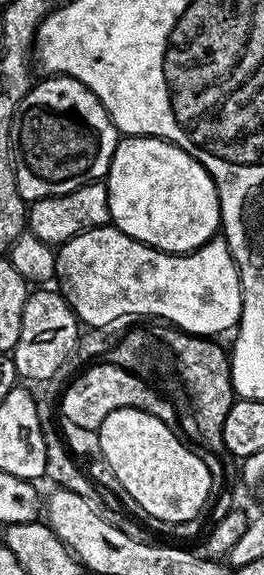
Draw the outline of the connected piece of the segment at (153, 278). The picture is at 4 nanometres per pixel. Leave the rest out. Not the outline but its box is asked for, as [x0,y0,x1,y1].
[58,226,242,338]

